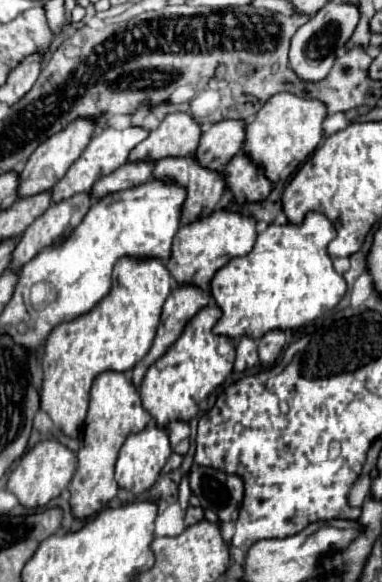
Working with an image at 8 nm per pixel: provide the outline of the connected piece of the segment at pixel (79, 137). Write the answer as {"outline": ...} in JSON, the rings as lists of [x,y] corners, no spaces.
{"outline":[[[79,118],[79,120],[73,120],[65,130],[57,132],[55,136],[47,138],[43,144],[39,144],[39,148],[29,156],[25,168],[19,172],[17,196],[19,198],[23,198],[23,196],[35,196],[39,192],[51,190],[55,186],[55,182],[59,182],[65,176],[65,172],[69,170],[69,166],[81,156],[83,148],[89,144],[89,140],[91,140],[93,134],[95,134],[95,124],[91,120]]]}

